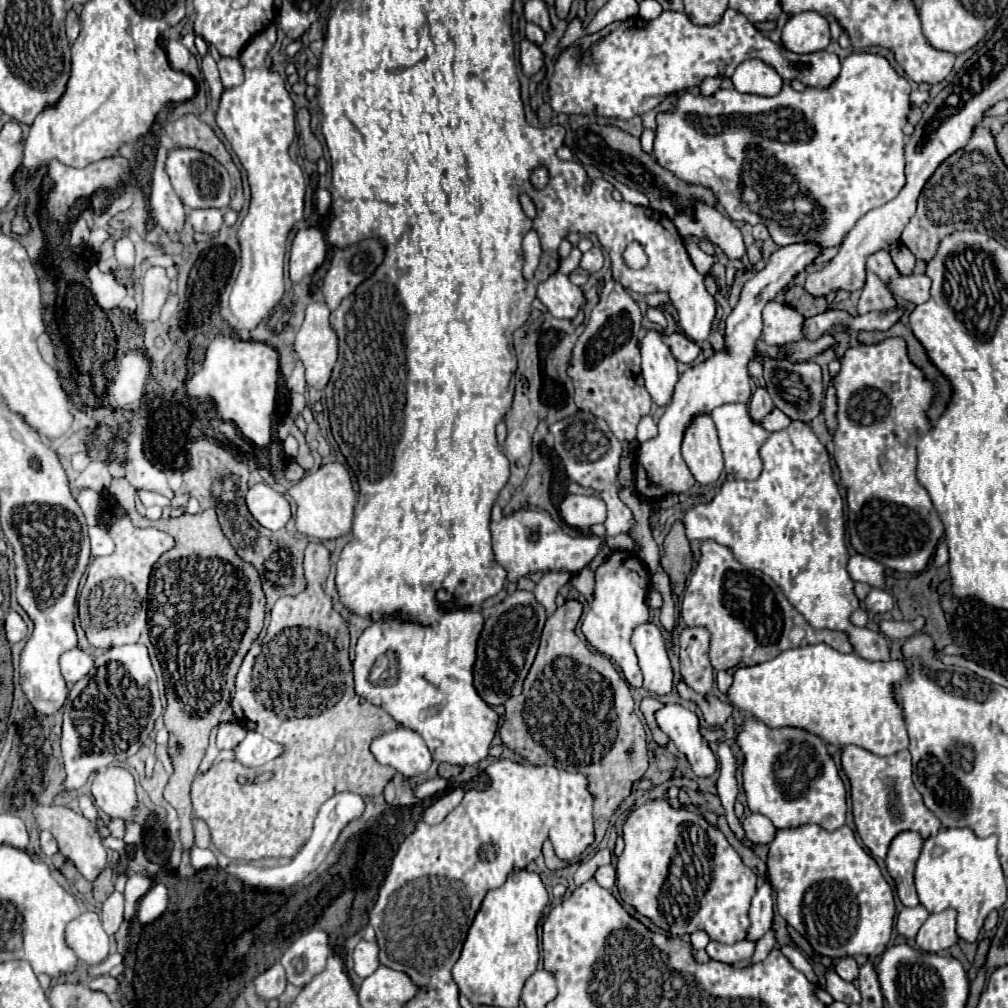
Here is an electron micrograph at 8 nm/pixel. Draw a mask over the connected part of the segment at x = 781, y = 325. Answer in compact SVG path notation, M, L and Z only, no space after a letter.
M769 301L763 309L763 339L767 345L785 345L805 339L805 317L789 305Z

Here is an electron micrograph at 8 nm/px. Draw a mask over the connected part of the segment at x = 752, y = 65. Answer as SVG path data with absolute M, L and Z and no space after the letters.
M749 59L743 61L733 77L733 85L741 93L755 93L755 95L777 95L781 91L781 77L773 67L767 67L759 59Z

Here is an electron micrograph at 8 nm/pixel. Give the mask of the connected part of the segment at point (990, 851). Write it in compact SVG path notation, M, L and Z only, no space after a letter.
M941 829L937 835L931 835L925 839L915 867L915 887L919 903L929 913L939 913L949 907L955 909L959 939L975 943L985 917L1007 901L1007 885L997 857L995 835L981 839L967 829Z

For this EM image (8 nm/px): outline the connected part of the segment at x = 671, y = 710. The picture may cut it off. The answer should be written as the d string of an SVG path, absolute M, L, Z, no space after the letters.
M667 703L661 711L655 713L655 719L661 731L667 733L675 747L687 757L697 777L709 777L715 773L717 757L709 749L707 741L701 737L699 717L693 711L681 705Z

